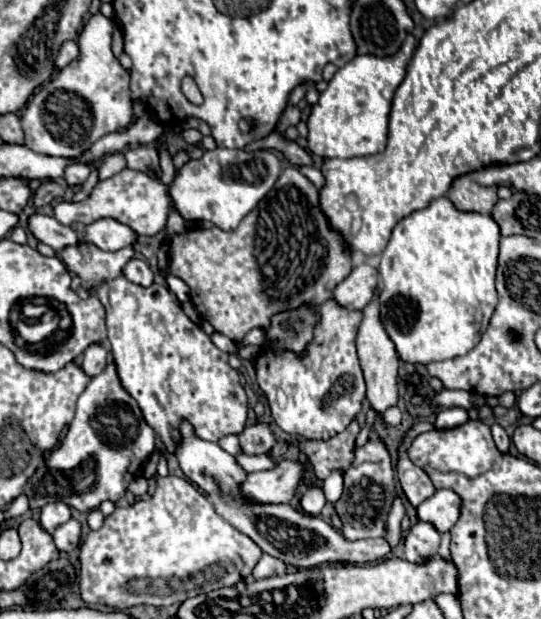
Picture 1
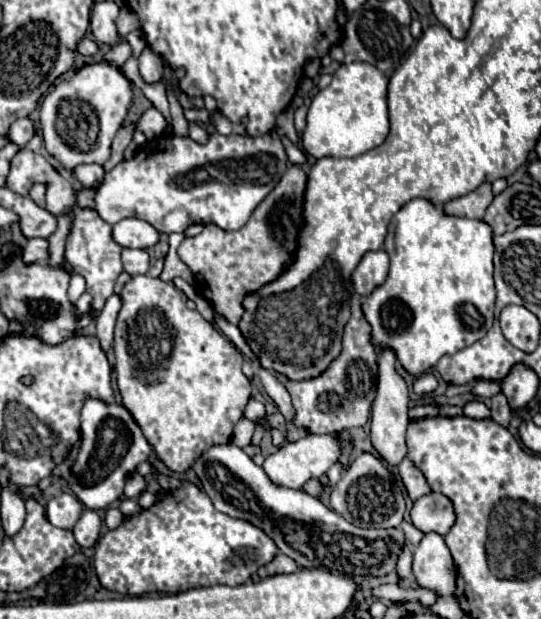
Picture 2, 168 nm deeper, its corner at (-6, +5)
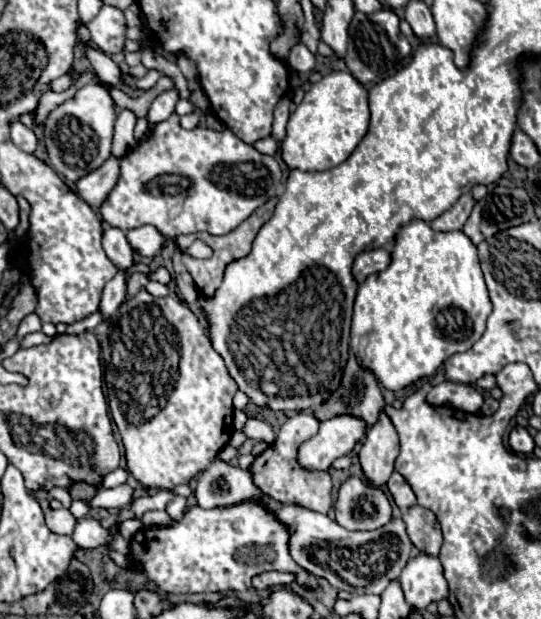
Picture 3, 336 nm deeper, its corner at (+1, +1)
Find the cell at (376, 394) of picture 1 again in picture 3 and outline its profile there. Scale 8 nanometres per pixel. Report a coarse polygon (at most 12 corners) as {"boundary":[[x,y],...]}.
{"boundary":[[387,414],[367,430],[359,464],[371,486],[393,474],[399,436]]}

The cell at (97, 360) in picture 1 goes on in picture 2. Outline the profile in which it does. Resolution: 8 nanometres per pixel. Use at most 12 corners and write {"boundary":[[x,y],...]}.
{"boundary":[[112,294],[96,318],[96,338],[104,352],[112,348],[114,322],[122,302]]}

